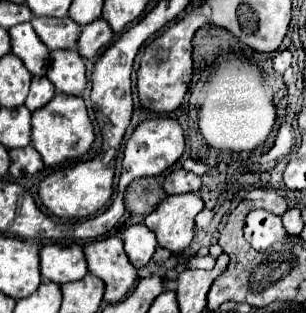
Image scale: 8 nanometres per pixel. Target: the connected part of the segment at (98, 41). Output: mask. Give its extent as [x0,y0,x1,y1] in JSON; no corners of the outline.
[77,19,113,57]

